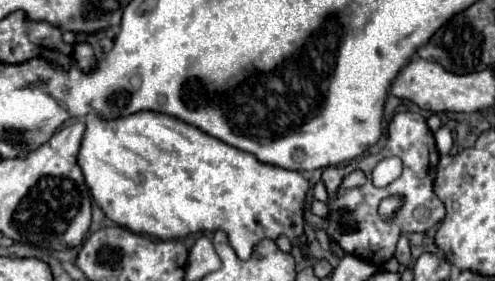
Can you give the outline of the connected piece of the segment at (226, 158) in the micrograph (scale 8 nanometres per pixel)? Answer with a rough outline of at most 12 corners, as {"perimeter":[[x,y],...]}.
{"perimeter":[[180,119],[86,121],[100,209],[158,239],[306,247],[300,171]]}

